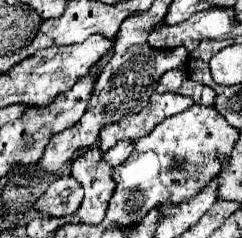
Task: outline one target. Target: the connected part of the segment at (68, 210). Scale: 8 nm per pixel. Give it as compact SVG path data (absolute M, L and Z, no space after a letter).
M59 177L53 181L47 191L33 203L31 207L43 215L53 215L53 217L63 217L71 215L79 209L83 201L83 189L77 185L73 177Z

